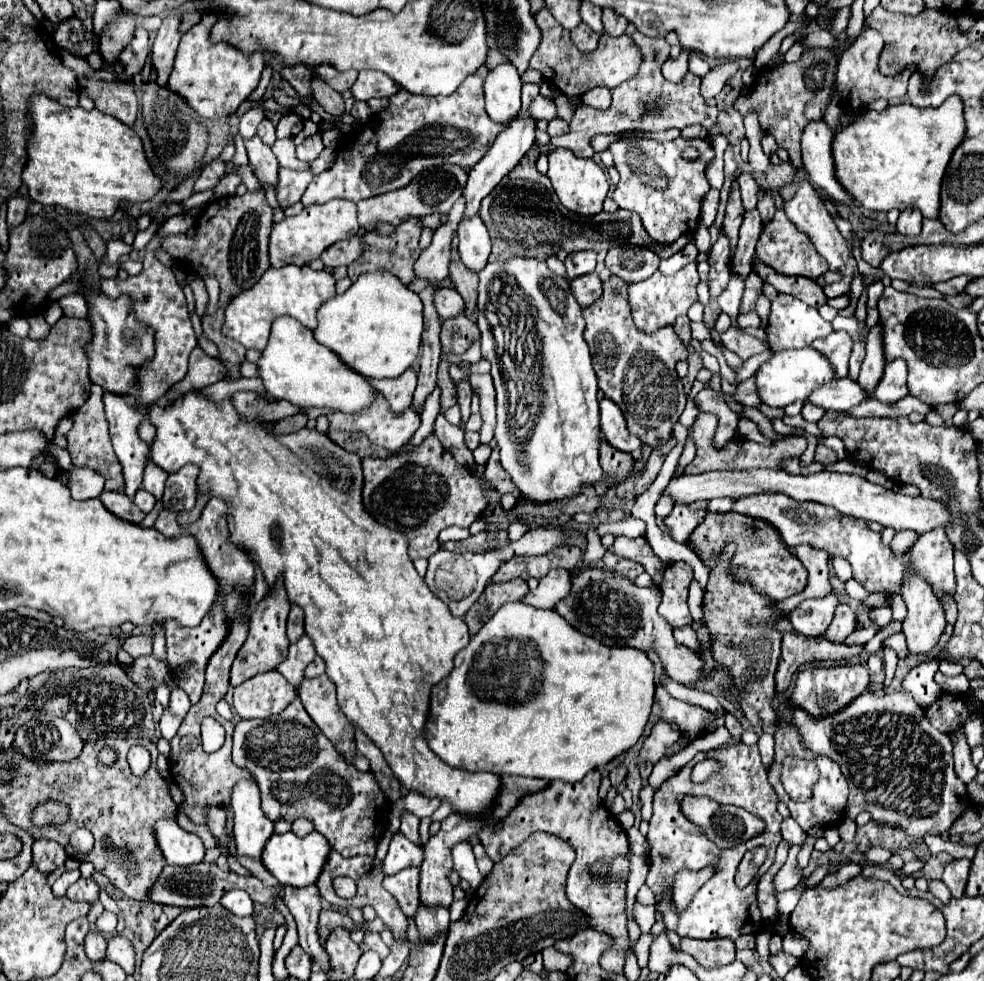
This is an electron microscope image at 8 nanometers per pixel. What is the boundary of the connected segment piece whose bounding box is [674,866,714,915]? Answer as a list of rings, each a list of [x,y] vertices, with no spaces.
[[[710,866],[698,870],[698,872],[690,872],[690,870],[680,870],[674,876],[674,902],[676,902],[676,912],[680,912],[692,900],[692,896],[703,886],[706,880],[710,880],[714,874],[714,868],[710,870]]]

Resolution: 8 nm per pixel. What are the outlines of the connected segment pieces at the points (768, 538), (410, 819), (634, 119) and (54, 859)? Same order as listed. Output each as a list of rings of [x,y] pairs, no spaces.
[[[710,512],[704,522],[692,532],[686,544],[694,544],[698,548],[700,560],[706,560],[712,552],[720,554],[724,544],[736,544],[736,556],[734,556],[734,576],[746,584],[754,584],[758,592],[766,592],[768,596],[774,596],[774,600],[782,602],[794,594],[800,594],[806,588],[808,572],[802,566],[802,562],[790,554],[790,550],[782,544],[782,538],[770,524],[762,520],[750,520],[738,512],[728,514],[714,514]]]
[[[404,814],[402,816],[402,826],[400,826],[400,832],[410,840],[410,842],[414,842],[414,844],[418,844],[418,846],[422,846],[422,842],[420,842],[420,836],[418,836],[418,818],[414,816],[414,814]]]
[[[634,32],[630,38],[642,52],[640,72],[632,80],[626,80],[612,90],[612,104],[608,110],[596,110],[582,104],[570,122],[570,132],[558,138],[550,138],[548,144],[542,144],[546,154],[550,154],[556,148],[568,148],[578,158],[590,158],[594,154],[590,140],[596,134],[620,134],[620,132],[634,132],[634,130],[656,132],[656,130],[668,130],[668,128],[682,130],[692,124],[702,124],[708,130],[712,128],[718,116],[718,108],[708,106],[700,96],[700,78],[688,72],[682,82],[674,84],[662,76],[660,68],[670,56],[670,44],[664,38],[648,38],[648,36],[642,36],[640,32]]]
[[[40,838],[34,842],[34,866],[42,872],[52,872],[54,868],[62,866],[66,862],[66,852],[64,848],[54,842],[54,840],[46,840],[46,838]]]

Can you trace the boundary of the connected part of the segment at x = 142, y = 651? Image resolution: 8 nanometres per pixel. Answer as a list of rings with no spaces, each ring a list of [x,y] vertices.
[[[148,634],[128,636],[120,642],[120,648],[124,648],[132,658],[150,656],[152,654],[152,636],[148,636]]]

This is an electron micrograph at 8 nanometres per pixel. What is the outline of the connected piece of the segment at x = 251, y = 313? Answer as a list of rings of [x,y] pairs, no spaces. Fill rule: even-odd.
[[[284,266],[284,268],[268,268],[264,276],[248,290],[236,294],[224,310],[222,334],[240,342],[244,348],[262,350],[266,346],[270,324],[278,316],[292,316],[300,320],[306,328],[314,330],[318,320],[316,312],[320,304],[332,296],[336,296],[334,288],[336,280],[330,272],[316,272],[310,266]]]

